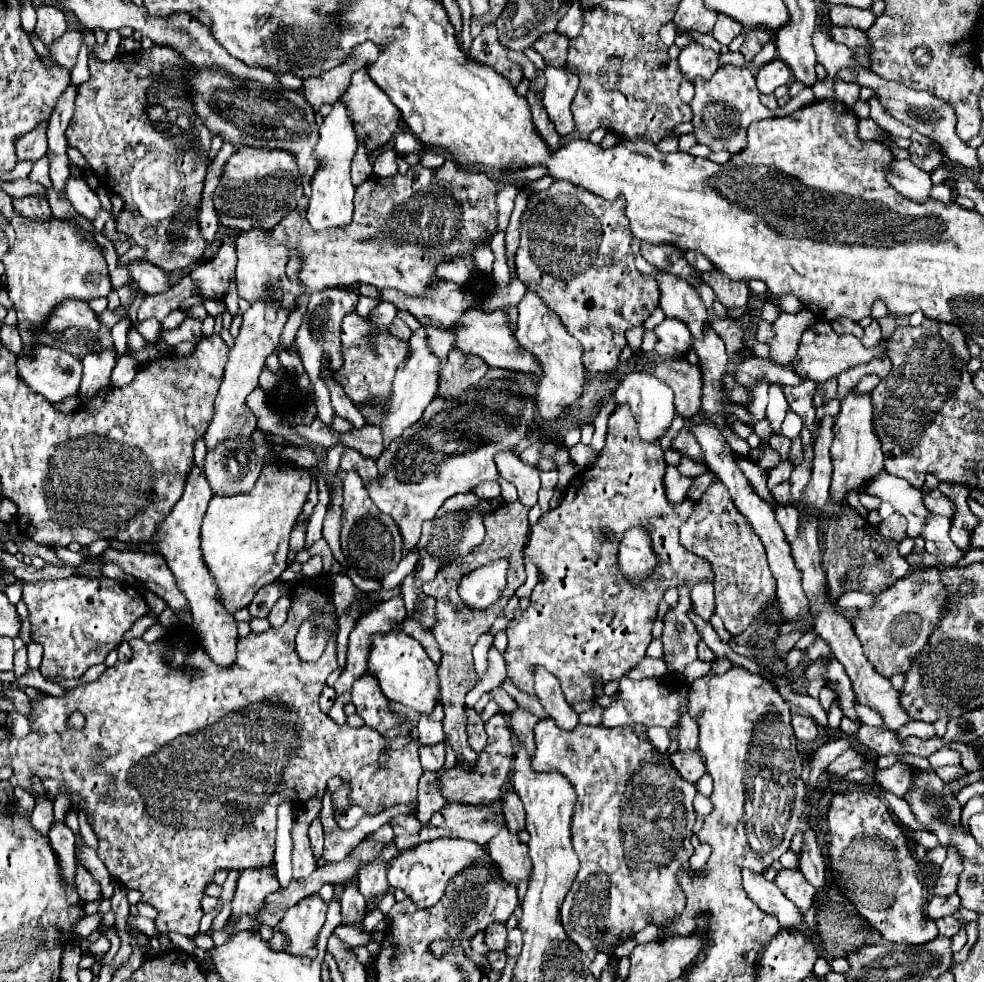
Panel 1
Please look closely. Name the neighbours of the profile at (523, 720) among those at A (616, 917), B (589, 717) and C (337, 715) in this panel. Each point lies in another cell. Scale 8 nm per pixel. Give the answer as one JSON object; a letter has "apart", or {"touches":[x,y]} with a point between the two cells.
{"A":{"touches":[533,737]},"B":"apart","C":"apart"}

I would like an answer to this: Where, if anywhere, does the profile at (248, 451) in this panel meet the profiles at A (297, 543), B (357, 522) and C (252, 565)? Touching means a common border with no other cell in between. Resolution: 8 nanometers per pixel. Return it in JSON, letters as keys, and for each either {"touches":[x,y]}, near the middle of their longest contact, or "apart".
{"A":"apart","B":"apart","C":{"touches":[242,492]}}

